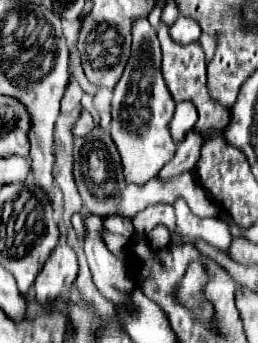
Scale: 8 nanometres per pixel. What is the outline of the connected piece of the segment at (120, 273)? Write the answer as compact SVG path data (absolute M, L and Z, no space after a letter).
M87 213L83 221L87 229L83 249L93 275L93 283L97 285L101 295L113 301L115 305L129 303L127 293L135 287L135 275L127 273L125 261L111 255L111 251L107 249L103 241L103 231L105 231L103 217L95 213Z

